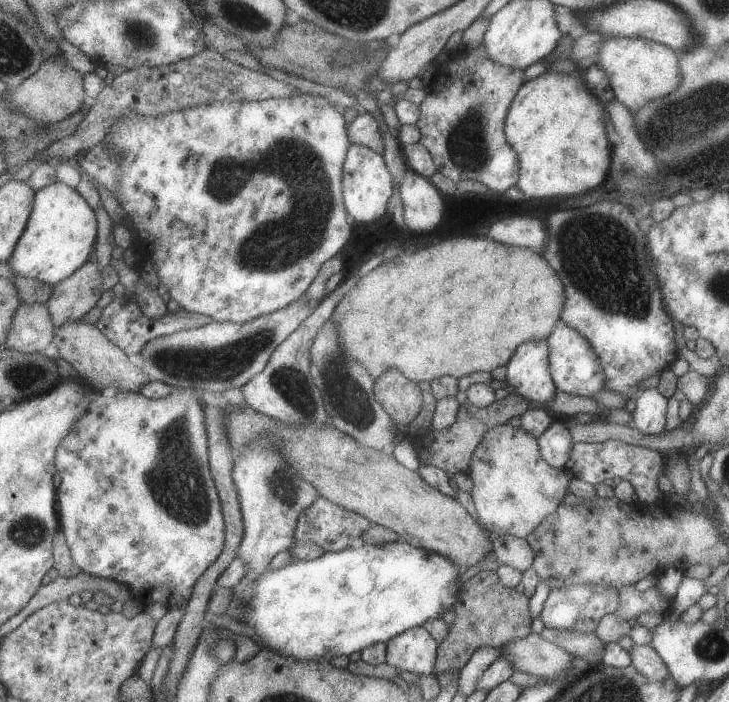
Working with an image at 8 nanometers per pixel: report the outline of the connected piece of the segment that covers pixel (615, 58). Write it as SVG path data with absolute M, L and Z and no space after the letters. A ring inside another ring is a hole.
M611 37L597 50L593 68L603 70L613 96L629 111L639 110L647 102L671 94L679 83L677 60L679 53L641 38Z

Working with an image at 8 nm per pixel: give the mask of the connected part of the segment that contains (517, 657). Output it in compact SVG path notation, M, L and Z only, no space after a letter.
M530 633L525 638L511 640L498 650L500 656L511 664L514 672L524 672L539 678L563 680L563 674L571 670L572 656L565 650Z

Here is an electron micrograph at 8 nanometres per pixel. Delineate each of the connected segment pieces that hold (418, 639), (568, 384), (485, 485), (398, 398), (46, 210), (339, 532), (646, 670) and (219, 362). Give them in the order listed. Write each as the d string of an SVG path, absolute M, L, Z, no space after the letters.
M415 626L386 643L386 664L397 671L432 674L436 665L437 644L423 626Z
M558 324L546 340L548 348L549 376L556 390L561 393L573 394L583 398L592 398L597 391L605 390L605 376L599 364L599 358L589 346L589 342L577 333L577 330Z
M506 423L493 426L483 434L481 442L473 450L466 475L473 482L469 495L480 526L487 530L491 537L513 536L521 539L525 539L547 514L551 514L561 504L561 498L567 493L570 480L563 468L553 469L547 462L543 462L537 440L533 436L525 434L525 430L520 427Z
M395 368L385 370L380 378L374 380L373 398L395 425L411 423L422 405L417 383L409 381Z
M58 181L37 191L29 225L17 244L9 266L14 273L26 278L57 285L57 282L73 276L91 260L97 236L99 236L97 212L76 188Z
M320 496L309 509L301 514L296 530L296 540L317 544L326 553L337 553L338 551L350 549L360 544L361 536L371 526L372 523L365 516L338 506L335 502L325 498L325 496Z
M633 644L628 651L633 668L649 682L665 682L670 677L659 654L650 645Z
M304 295L285 309L259 316L247 323L219 322L212 320L207 326L175 332L155 338L145 344L141 358L143 371L153 381L181 388L197 390L212 395L233 388L244 387L257 374L267 368L273 352L299 329L313 314L310 299Z

